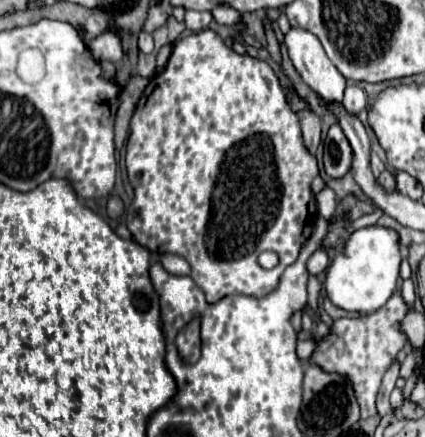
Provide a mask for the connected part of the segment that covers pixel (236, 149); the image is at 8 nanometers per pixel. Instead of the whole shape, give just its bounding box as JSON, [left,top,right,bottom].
[125,29,319,303]

